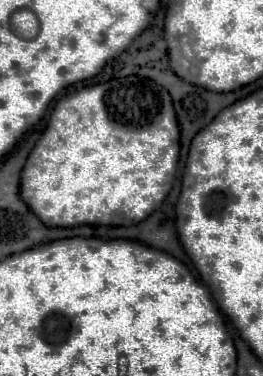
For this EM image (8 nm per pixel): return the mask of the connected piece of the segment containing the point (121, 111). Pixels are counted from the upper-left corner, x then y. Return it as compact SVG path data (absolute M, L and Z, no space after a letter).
M142 77L98 83L56 103L44 135L24 165L20 195L36 217L50 227L140 223L170 193L179 153L180 127L172 99L164 87Z

